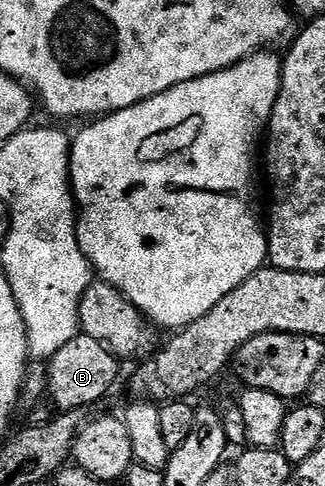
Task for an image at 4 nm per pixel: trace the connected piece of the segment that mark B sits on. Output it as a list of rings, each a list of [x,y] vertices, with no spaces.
[[[78,333],[68,344],[63,344],[59,352],[47,366],[47,394],[61,412],[70,410],[84,411],[85,406],[93,406],[117,382],[117,355],[111,353],[99,340],[91,340],[91,336]]]

